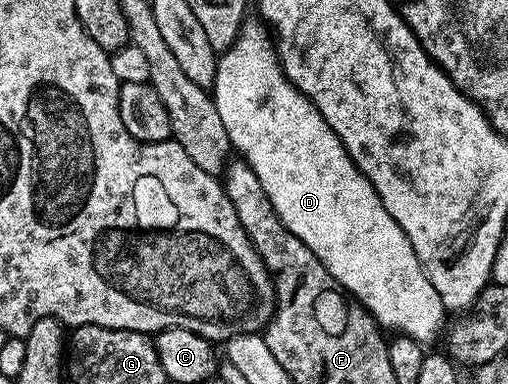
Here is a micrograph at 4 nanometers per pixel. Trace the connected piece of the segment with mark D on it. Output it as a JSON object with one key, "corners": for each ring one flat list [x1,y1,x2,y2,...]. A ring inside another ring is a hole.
{"corners":[[246,18,235,42,229,50,220,54,211,94,233,151,241,154,238,156,253,170,255,177,259,177,263,193,267,193,274,213,283,221,285,228,295,233,295,237,299,237,299,241,303,241,303,245,319,257,323,269,339,281,342,289,358,299,382,328,390,327,390,332,410,335,422,345,429,345,437,334,438,338,442,334,447,312,419,257,415,257,415,249,407,233,403,233,399,221,383,209,379,193,375,193,371,181,367,181,355,161,351,161,335,129,323,121,323,113,319,113,313,102,285,76,277,60,274,36,260,18]]}

